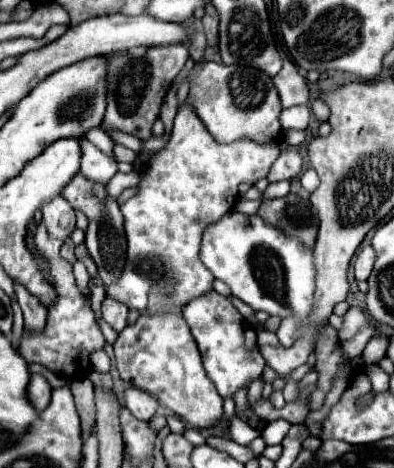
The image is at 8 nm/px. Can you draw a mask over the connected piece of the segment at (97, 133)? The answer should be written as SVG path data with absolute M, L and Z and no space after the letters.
M98 126L98 128L92 128L90 132L86 132L86 136L84 136L86 140L90 140L92 144L96 144L100 150L104 150L106 154L110 154L112 156L112 146L114 146L114 142L110 140L110 136Z

